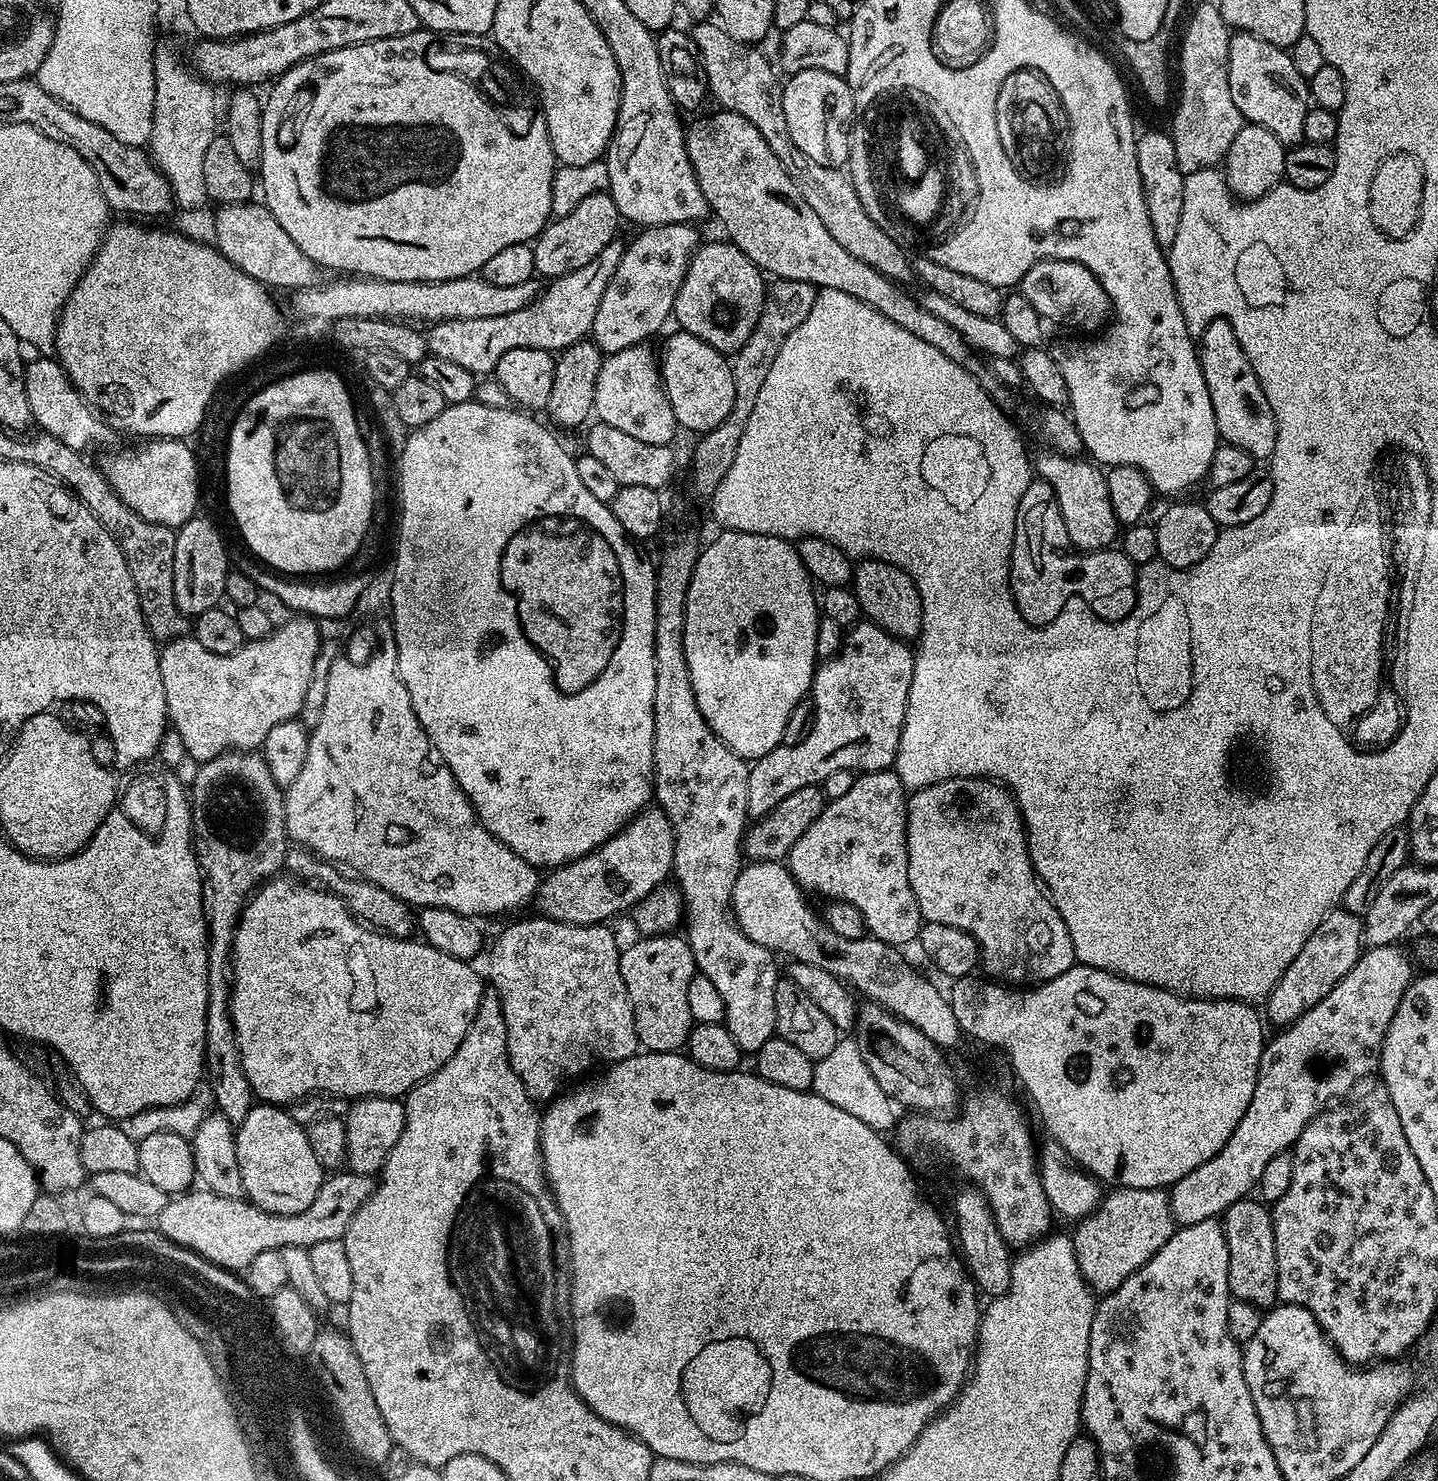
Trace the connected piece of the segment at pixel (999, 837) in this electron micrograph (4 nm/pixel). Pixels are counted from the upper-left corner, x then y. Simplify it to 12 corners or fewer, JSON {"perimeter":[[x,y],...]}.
{"perimeter":[[1005,785],[908,796],[921,917],[1016,986],[1077,963]]}

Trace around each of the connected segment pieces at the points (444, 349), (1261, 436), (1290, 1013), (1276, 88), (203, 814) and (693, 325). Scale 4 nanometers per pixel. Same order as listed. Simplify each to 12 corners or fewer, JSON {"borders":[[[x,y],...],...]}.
{"borders":[[[611,240],[498,318],[437,320],[431,355],[495,373],[509,350],[553,354],[592,331],[625,250]],[[1228,320],[1198,355],[1219,439],[1256,462],[1276,419]],[[1343,906],[1306,938],[1266,997],[1294,1023],[1365,951],[1364,921]],[[1250,32],[1228,45],[1230,98],[1285,146],[1304,140],[1308,81]],[[233,750],[190,784],[208,923],[206,1083],[254,1107],[232,1025],[232,943],[285,867],[284,789]],[[727,239],[692,254],[674,309],[735,354],[760,320],[765,273]]]}

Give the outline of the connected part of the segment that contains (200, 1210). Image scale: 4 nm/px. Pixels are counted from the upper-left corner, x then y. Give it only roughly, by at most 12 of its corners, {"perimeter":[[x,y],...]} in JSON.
{"perimeter":[[340,1170],[302,1214],[207,1190],[171,1197],[159,1233],[225,1270],[343,1240],[372,1176]]}

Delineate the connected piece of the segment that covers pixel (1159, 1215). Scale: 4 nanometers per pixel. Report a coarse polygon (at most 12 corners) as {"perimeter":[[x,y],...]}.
{"perimeter":[[1117,1187],[1071,1233],[1080,1273],[1113,1292],[1178,1227],[1165,1189]]}

